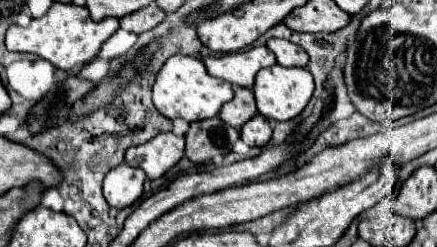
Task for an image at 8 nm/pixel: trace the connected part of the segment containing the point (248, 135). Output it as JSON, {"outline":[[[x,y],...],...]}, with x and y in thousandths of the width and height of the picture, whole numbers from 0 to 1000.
{"outline":[[[588,462],[584,478],[574,478],[551,510],[551,567],[570,591],[593,591],[593,599],[611,591],[620,567],[620,494],[606,470]]]}

